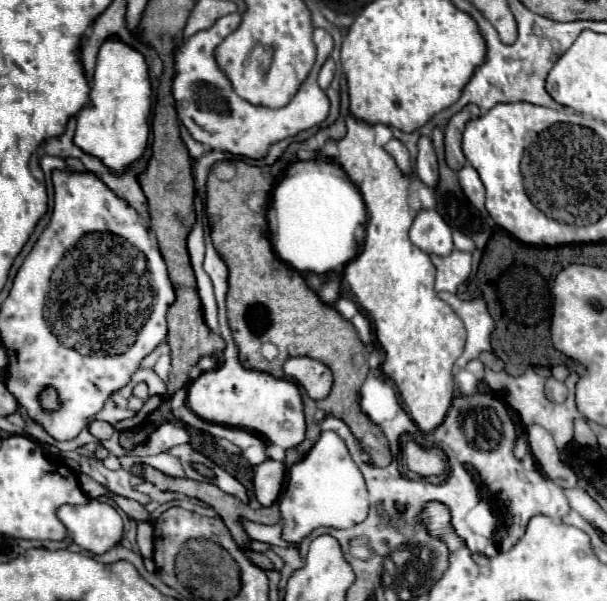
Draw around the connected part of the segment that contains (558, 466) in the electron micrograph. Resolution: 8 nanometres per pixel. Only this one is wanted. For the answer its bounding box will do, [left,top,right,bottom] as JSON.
[527,425,577,487]

